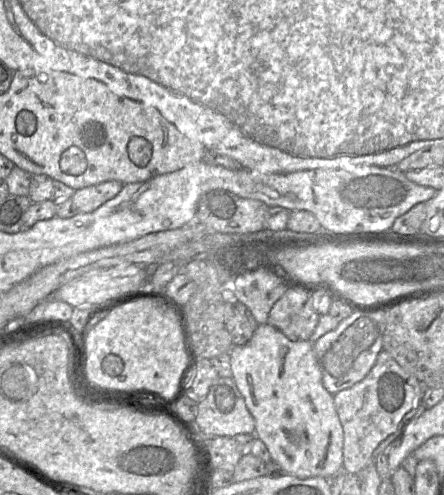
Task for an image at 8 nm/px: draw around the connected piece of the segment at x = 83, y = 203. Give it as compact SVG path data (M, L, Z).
M116 180L101 182L75 190L72 199L79 213L92 212L115 197L122 190L123 185Z

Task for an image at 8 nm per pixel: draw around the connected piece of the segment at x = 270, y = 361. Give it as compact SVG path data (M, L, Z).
M259 324L251 339L229 351L232 379L245 399L255 420L255 436L261 439L271 456L286 474L300 479L332 478L343 470L343 427L338 417L334 395L323 386L314 344L309 340L291 341L270 324Z

